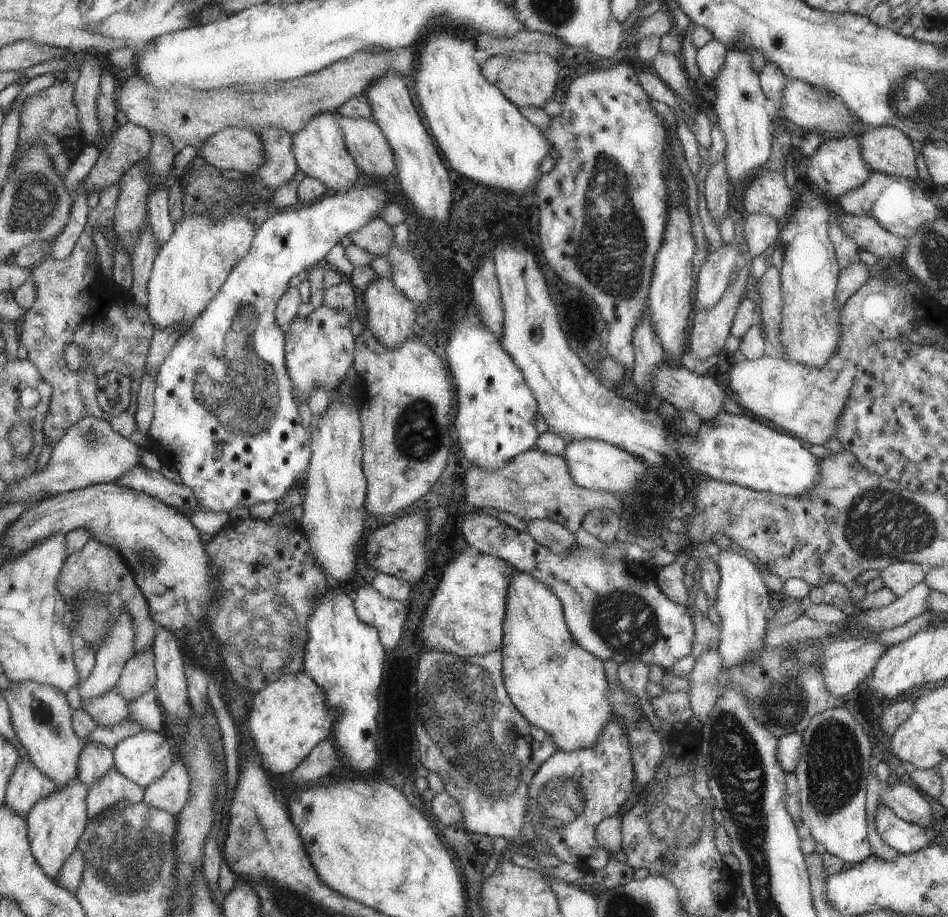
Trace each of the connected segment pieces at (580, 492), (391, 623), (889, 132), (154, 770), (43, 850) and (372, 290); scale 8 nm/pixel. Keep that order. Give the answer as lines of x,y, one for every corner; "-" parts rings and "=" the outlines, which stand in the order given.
536,448
521,452
503,467
493,471
469,466
462,486
467,506
504,511
524,523
536,519
554,521
569,533
580,530
584,516
593,509
608,509
617,514
621,511
619,500
612,493
576,486
569,477
563,456
547,455
=
370,584
353,586
356,593
353,605
356,616
379,634
380,644
385,651
391,651
403,632
407,617
407,605
384,598
=
881,126
858,137
865,165
871,172
918,179
915,159
916,143
900,129
=
140,731
114,749
116,770
143,789
159,779
175,762
174,744
165,731
=
77,778
69,787
58,789
46,800
40,801
26,819
32,854
46,876
55,882
60,878
66,861
76,852
81,836
88,828
89,792
90,789
=
379,278
368,283
363,290
363,301
367,309
367,327
386,347
403,343
411,334
415,320
413,304
392,281

